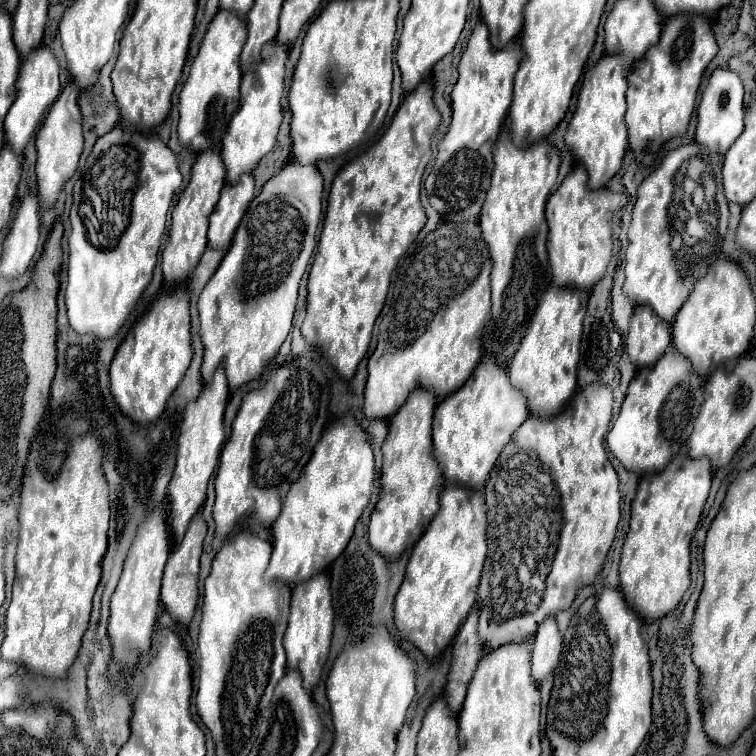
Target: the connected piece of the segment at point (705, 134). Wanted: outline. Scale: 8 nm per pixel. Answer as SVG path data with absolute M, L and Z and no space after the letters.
M717 68L711 74L709 84L703 90L701 104L697 108L695 142L709 148L709 150L713 150L713 152L725 154L731 148L731 144L741 136L741 132L745 128L743 114L745 114L745 108L743 108L743 84L741 84L741 78L735 72L727 70L727 68Z

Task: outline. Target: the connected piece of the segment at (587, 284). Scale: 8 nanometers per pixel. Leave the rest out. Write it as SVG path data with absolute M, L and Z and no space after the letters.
M577 166L563 184L547 200L549 222L549 264L553 284L591 290L605 274L613 256L613 228L611 218L619 208L619 196L609 190L591 190L587 186L587 172Z

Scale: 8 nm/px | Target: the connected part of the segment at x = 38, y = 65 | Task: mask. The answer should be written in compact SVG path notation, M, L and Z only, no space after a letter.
M41 46L27 60L23 60L15 86L17 86L17 98L15 98L13 106L9 108L9 112L5 116L5 140L7 140L7 144L11 144L13 152L23 154L25 146L35 136L37 128L43 124L51 104L61 94L59 64L57 64L53 52L49 48L45 48L45 46Z

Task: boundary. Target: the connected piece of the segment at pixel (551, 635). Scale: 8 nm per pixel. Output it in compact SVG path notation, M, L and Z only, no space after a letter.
M549 616L535 634L533 644L533 666L531 674L537 682L545 680L559 664L559 656L563 650L563 636L557 628L557 622L553 616Z

